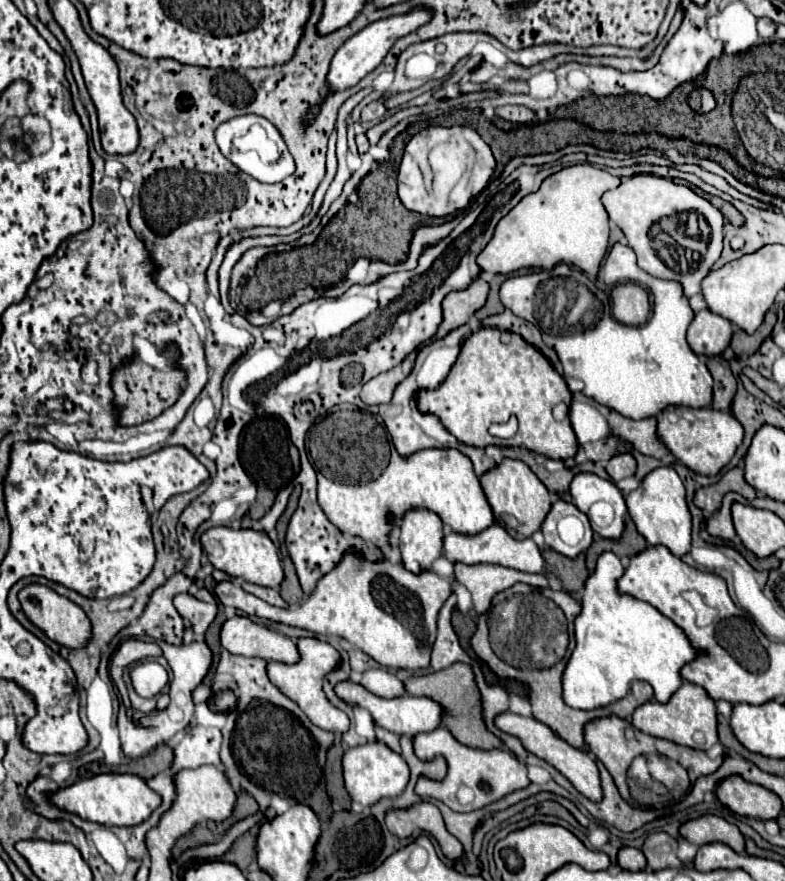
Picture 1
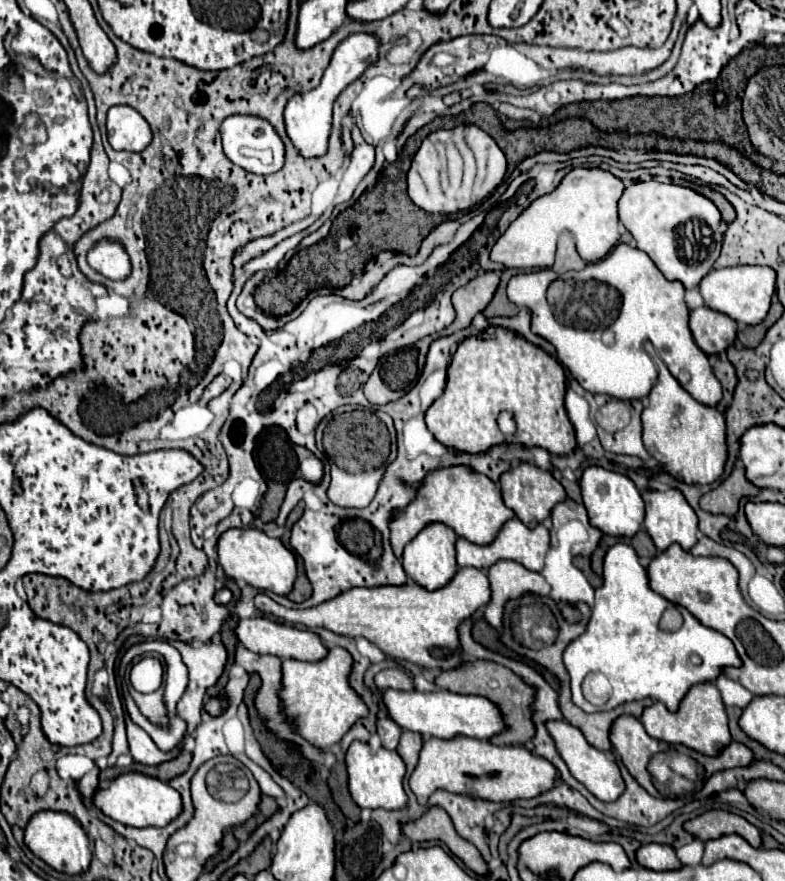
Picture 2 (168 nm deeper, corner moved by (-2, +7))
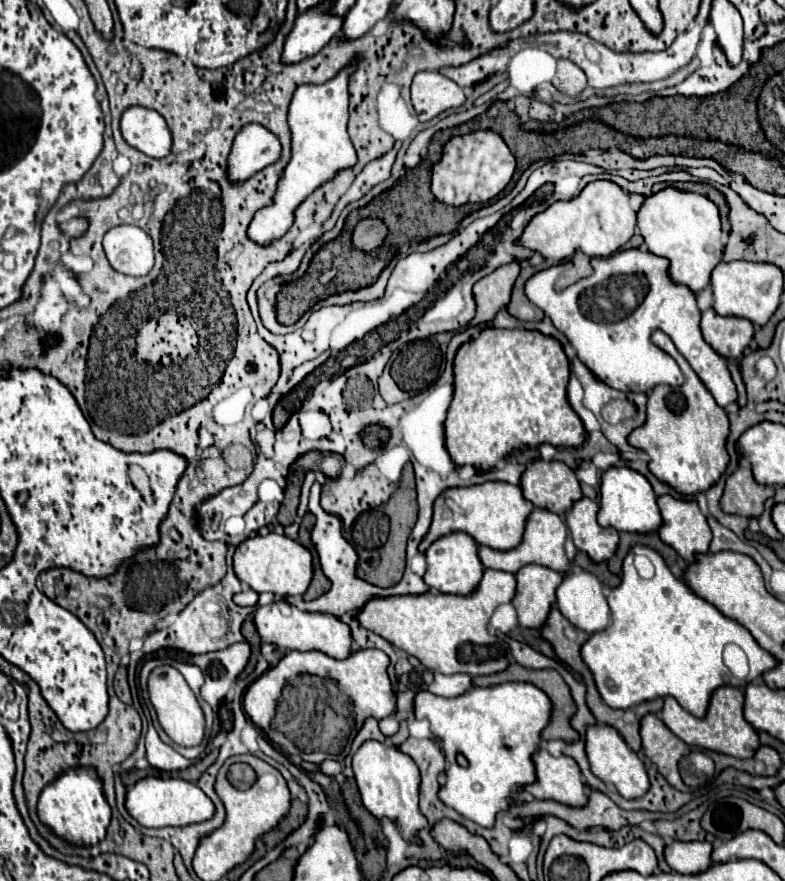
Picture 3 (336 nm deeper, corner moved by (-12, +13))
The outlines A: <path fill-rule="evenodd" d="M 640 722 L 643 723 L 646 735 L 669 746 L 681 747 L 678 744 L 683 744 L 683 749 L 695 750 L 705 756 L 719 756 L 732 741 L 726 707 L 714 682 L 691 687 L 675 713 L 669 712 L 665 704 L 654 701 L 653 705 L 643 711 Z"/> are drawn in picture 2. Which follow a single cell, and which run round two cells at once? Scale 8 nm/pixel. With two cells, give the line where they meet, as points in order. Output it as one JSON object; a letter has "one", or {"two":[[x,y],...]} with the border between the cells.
{"A":"one"}

